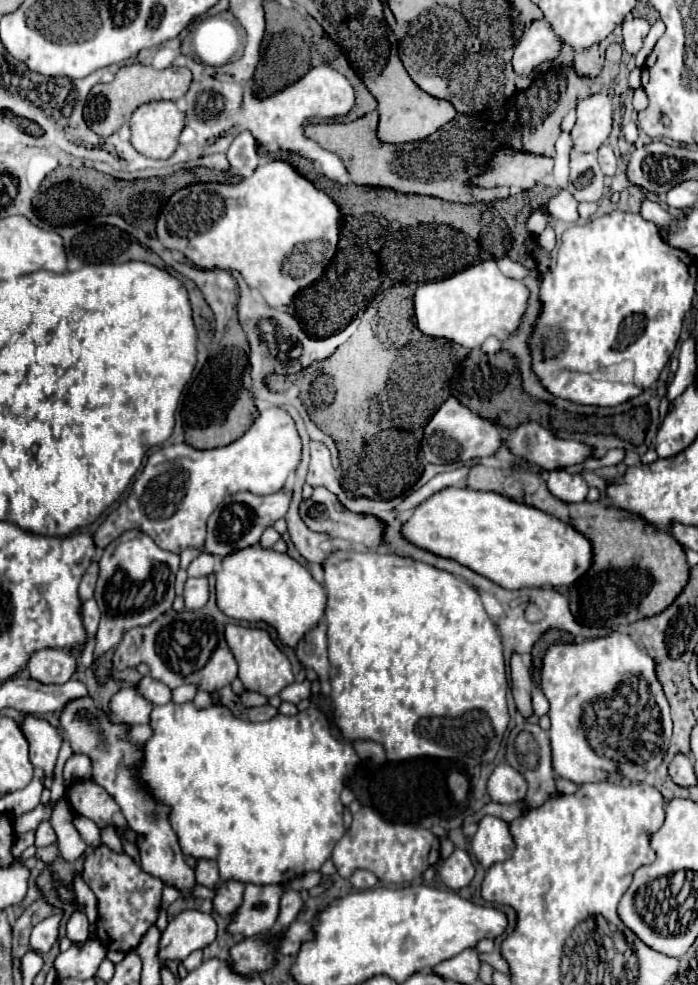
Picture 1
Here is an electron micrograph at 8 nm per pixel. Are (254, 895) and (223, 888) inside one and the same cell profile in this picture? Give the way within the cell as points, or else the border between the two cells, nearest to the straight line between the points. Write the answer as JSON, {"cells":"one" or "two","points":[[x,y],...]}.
{"cells":"two","points":[[231,919],[238,912],[239,906],[242,906],[245,884]]}

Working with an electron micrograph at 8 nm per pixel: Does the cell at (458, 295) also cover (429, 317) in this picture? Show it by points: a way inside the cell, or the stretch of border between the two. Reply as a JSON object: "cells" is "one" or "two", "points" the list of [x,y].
{"cells":"one","points":[[446,313]]}

